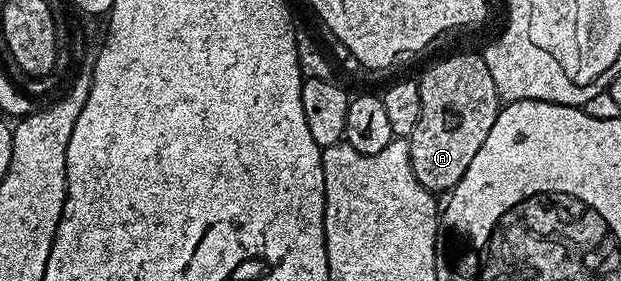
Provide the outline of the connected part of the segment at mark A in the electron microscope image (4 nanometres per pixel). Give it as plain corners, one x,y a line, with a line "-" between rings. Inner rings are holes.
480,53
448,55
438,60
433,67
426,68
418,82
422,93
422,117
418,117
418,125
410,137
410,161
414,177
418,177
421,185
430,192
448,193
458,185
458,181
462,181
466,169
470,169
470,161
474,161
478,149
482,149
482,141
486,141
490,129
494,129
502,100
494,89
494,77
490,77
490,69
486,69
486,61

